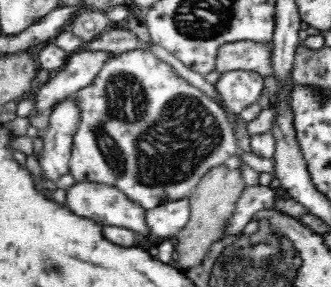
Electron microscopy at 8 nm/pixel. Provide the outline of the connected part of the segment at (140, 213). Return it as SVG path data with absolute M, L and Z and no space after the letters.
M75 181L70 187L63 190L65 194L66 207L75 215L83 218L93 219L105 225L117 227L127 227L133 231L148 236L147 226L145 226L145 213L143 209L131 203L125 194L115 186L96 181Z

